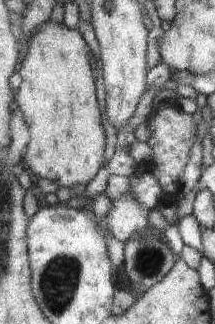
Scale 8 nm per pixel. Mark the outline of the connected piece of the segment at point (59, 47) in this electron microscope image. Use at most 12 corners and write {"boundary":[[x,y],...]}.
{"boundary":[[79,28],[30,39],[26,161],[61,186],[105,167],[97,64]]}

